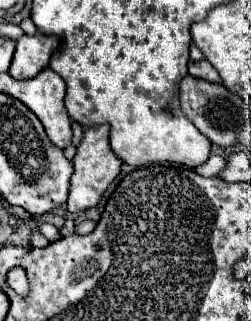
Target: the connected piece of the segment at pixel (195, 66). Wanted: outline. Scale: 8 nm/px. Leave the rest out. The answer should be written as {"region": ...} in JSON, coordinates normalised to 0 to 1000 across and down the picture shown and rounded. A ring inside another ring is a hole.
{"region":[[[825,184],[761,190],[761,196],[753,196],[753,234],[793,240],[793,246],[817,246],[817,252],[841,252],[841,259],[873,259],[873,252],[880,252],[873,227],[857,221],[857,209],[849,209]]]}

